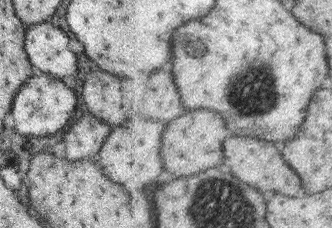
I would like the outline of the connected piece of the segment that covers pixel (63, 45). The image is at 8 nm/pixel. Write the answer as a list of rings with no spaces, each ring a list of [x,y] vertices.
[[[50,21],[35,24],[27,30],[25,50],[29,62],[41,72],[61,81],[63,78],[75,78],[77,56],[69,49],[69,37]]]

